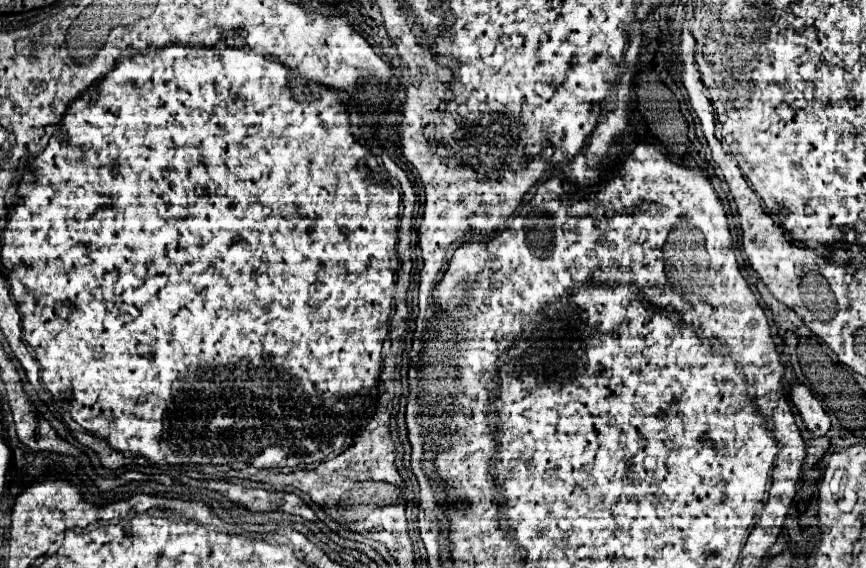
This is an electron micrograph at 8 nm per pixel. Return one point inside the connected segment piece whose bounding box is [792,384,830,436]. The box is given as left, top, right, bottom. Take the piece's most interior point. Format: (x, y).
(818, 422)

